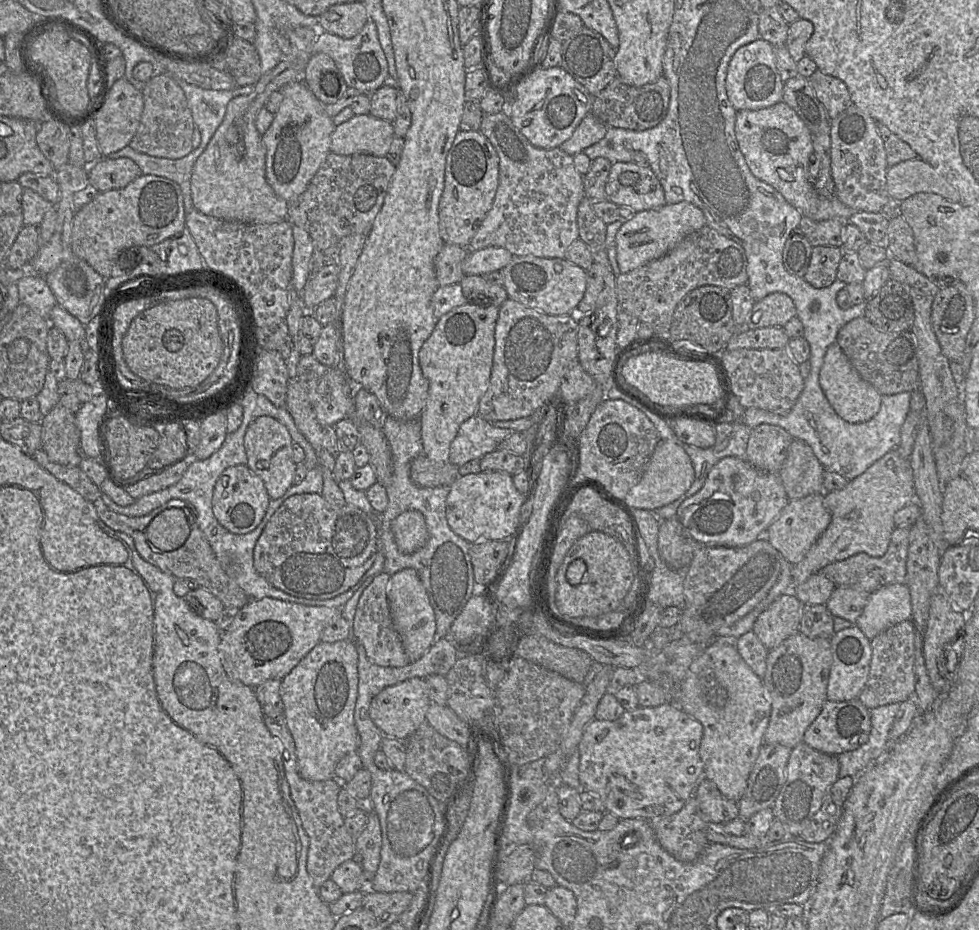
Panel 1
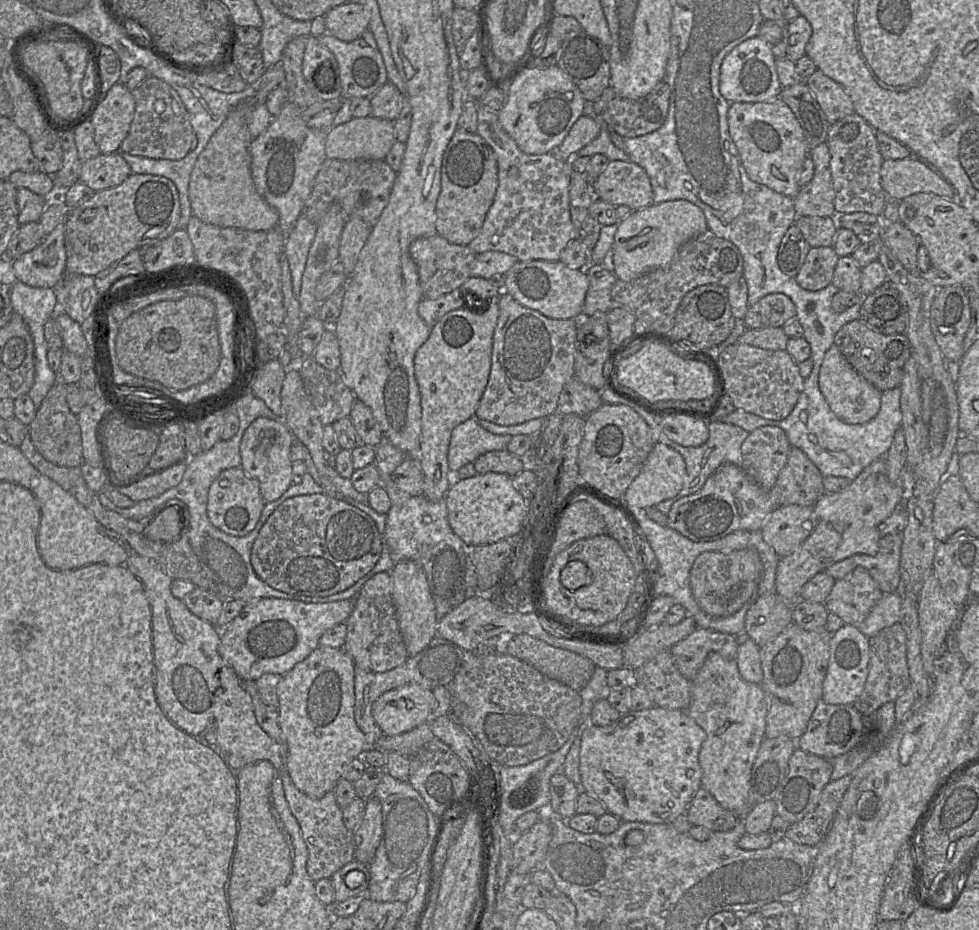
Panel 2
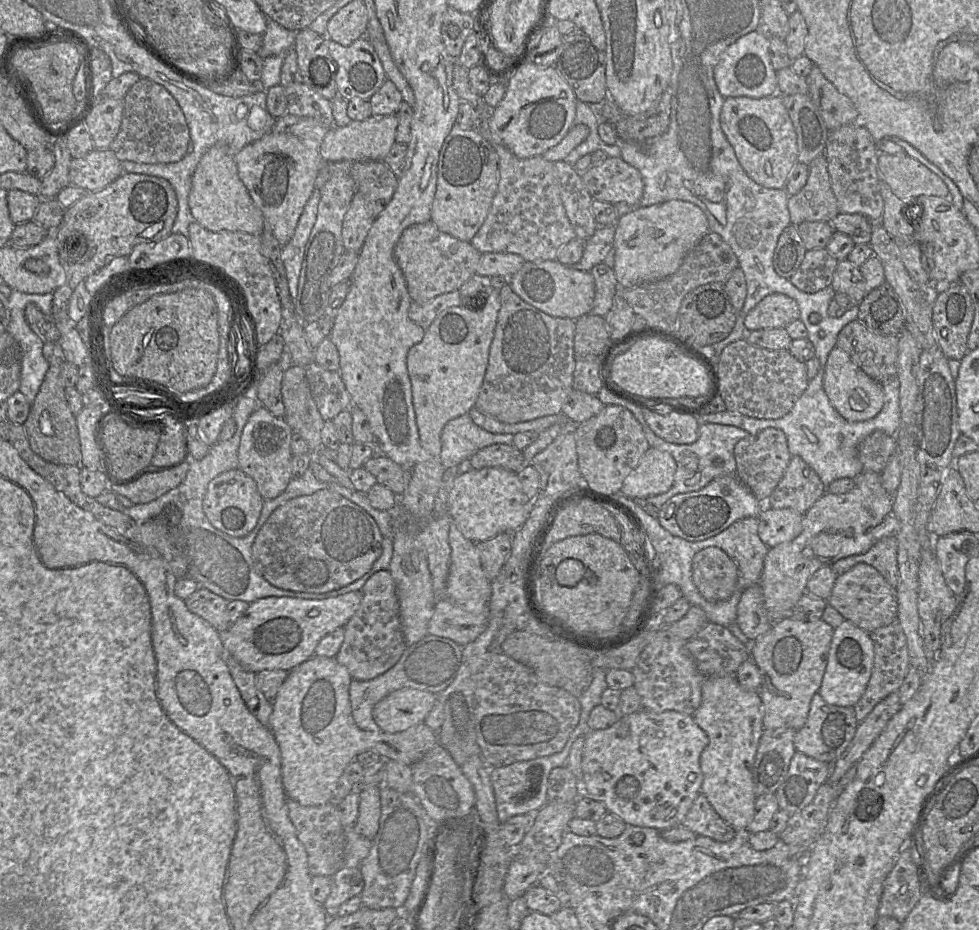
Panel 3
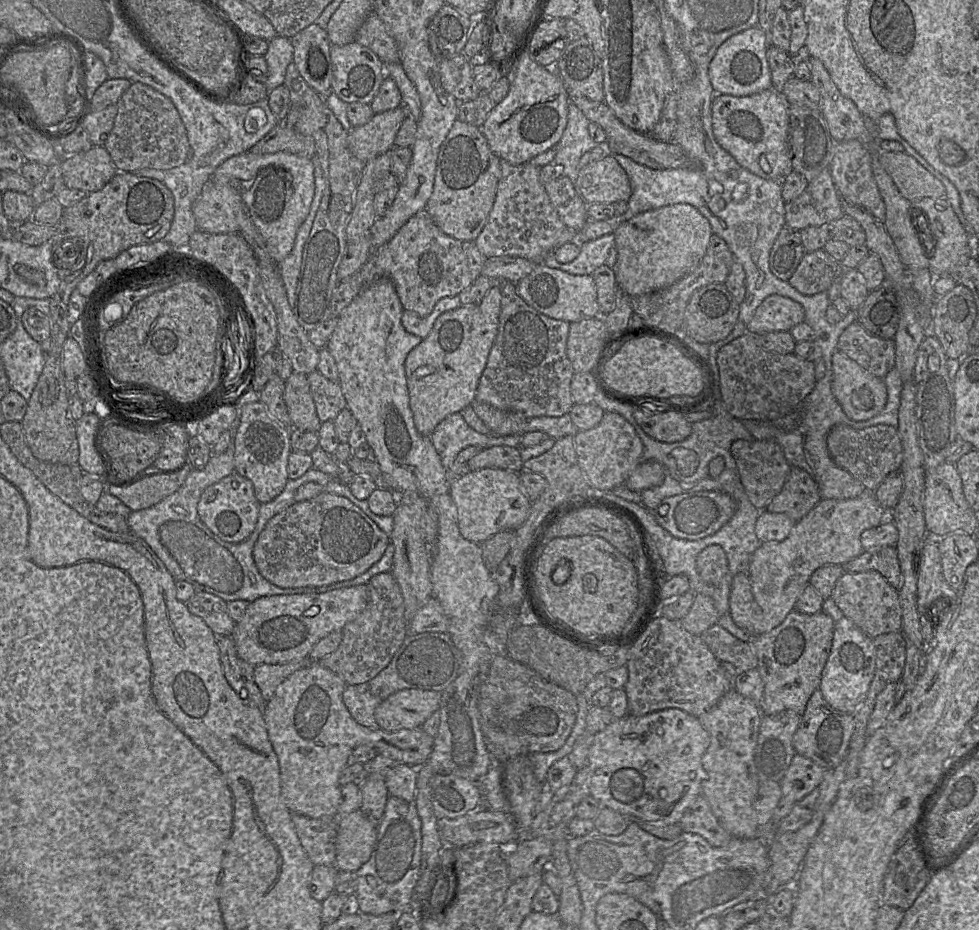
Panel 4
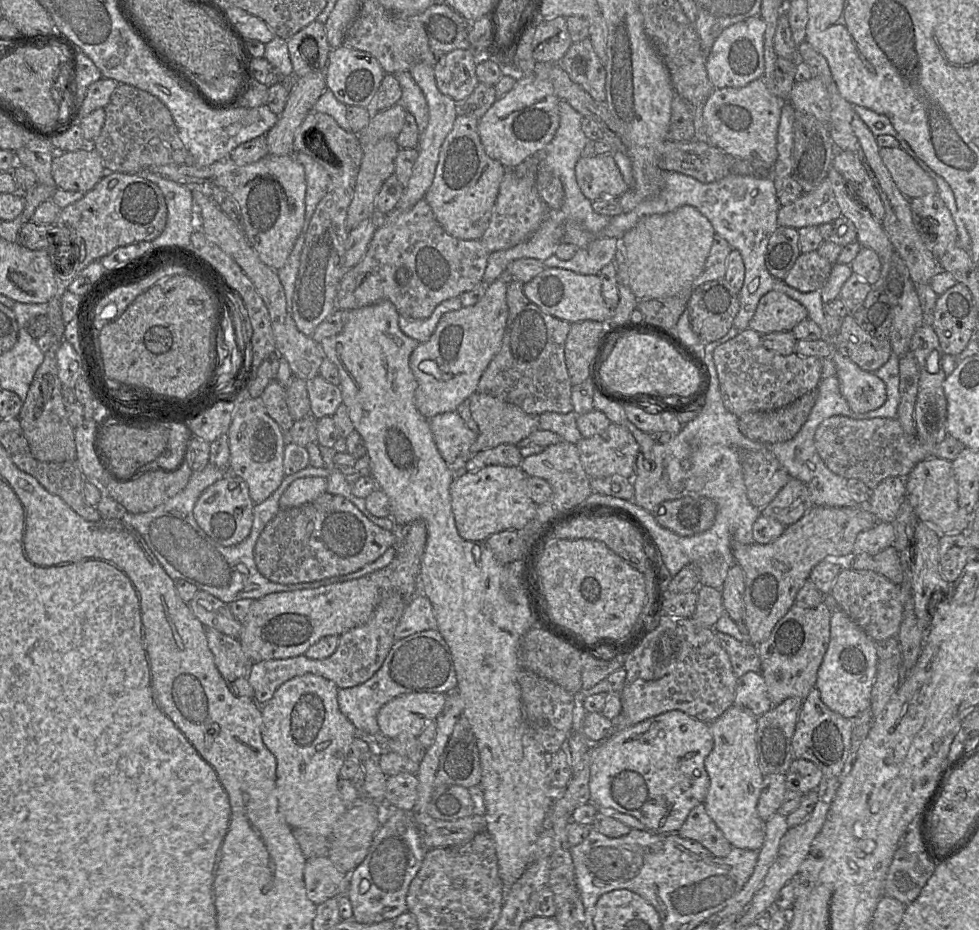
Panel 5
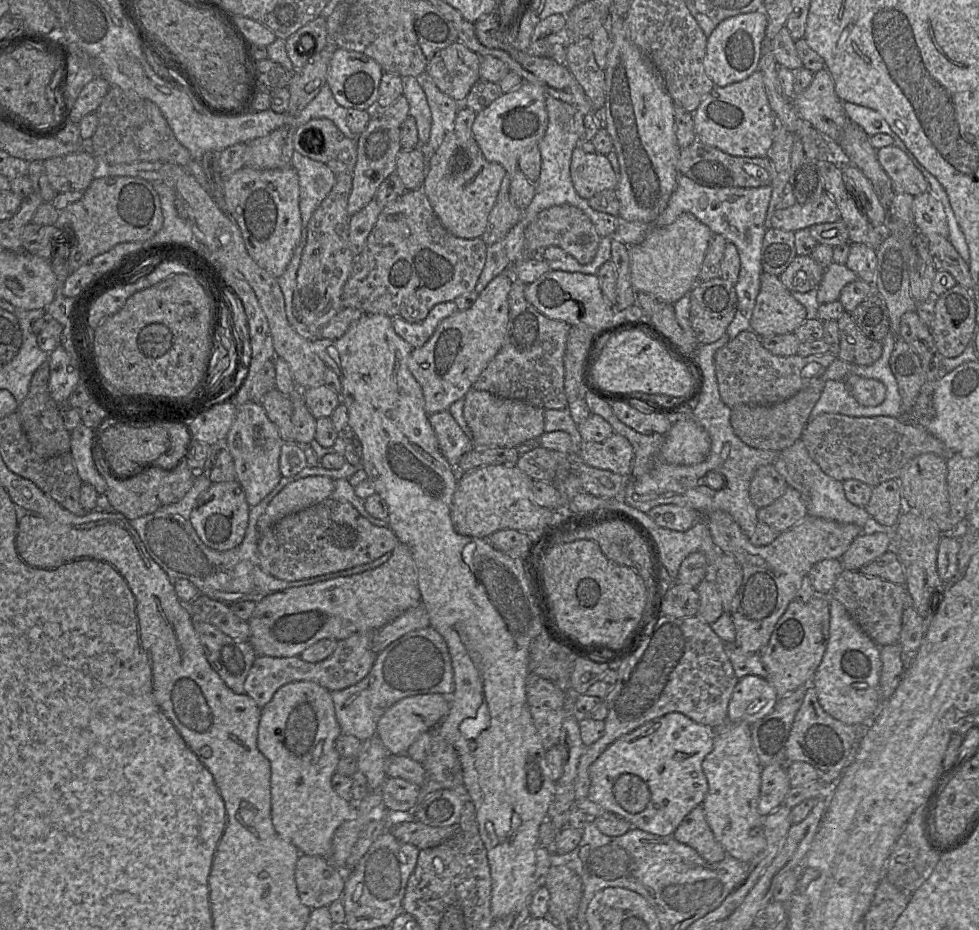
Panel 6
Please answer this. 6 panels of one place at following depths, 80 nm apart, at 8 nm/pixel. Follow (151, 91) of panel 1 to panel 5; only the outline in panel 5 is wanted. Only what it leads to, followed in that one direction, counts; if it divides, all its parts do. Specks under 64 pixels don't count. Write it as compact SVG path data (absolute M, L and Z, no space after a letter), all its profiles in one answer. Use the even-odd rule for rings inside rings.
M119 84L104 107L105 121L98 137L93 143L87 143L99 153L107 171L121 173L141 173L149 167L167 164L184 164L187 148L178 136L177 128L168 108L155 96L132 85Z

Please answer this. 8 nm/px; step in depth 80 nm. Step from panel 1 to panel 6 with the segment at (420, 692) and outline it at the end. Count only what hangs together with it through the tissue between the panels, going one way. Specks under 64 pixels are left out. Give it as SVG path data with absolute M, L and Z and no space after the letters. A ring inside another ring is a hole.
M419 694L405 697L392 705L378 720L376 735L390 755L405 754L414 741L424 732L435 728L448 714L450 696Z

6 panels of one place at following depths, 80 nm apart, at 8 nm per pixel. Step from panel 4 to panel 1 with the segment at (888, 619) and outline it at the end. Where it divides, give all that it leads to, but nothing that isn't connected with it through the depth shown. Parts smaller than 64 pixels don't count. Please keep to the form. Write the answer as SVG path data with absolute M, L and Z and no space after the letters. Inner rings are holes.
M835 587L826 603L826 608L832 616L855 624L863 613L871 594L849 587Z

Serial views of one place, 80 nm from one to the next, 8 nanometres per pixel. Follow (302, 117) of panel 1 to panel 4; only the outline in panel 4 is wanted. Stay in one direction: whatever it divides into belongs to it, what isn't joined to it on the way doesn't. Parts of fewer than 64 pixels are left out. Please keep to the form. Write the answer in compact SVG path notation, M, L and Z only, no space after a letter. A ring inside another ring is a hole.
M247 151L221 163L210 180L228 184L238 191L272 260L278 264L285 259L294 246L297 231L309 213L314 196L311 159L283 151L271 154Z

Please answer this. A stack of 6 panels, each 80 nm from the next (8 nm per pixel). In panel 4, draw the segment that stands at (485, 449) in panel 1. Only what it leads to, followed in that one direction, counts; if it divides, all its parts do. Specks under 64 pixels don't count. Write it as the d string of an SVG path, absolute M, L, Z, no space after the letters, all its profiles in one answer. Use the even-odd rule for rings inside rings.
M460 412L443 419L430 438L445 469L450 469L460 451L468 446L483 449L497 445L522 447L522 434L505 436L480 434L466 423Z

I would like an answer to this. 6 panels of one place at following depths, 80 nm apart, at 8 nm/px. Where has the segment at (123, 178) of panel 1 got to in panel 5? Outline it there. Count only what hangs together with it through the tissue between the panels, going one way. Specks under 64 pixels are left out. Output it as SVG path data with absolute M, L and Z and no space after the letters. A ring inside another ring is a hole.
M85 147L54 154L52 176L58 189L87 193L106 174L99 153L92 147Z

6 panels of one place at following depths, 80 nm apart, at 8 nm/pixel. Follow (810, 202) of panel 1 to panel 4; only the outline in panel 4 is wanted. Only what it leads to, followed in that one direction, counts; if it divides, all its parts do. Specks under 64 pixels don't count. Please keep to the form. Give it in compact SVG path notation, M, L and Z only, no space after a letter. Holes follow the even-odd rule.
M773 88L749 96L715 94L711 103L714 137L743 168L782 185L793 171L788 105Z

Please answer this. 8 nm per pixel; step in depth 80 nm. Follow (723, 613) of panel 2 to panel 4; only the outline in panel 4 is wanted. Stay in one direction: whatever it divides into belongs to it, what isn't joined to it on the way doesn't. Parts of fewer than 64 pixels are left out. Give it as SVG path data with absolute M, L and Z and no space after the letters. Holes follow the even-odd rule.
M711 545L696 557L696 569L701 579L711 586L718 586L728 572L728 561L721 546Z

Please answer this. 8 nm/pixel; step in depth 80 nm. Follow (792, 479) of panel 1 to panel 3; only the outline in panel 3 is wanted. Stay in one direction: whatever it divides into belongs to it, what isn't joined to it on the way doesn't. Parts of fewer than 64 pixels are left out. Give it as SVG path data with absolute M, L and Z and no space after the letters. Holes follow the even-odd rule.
M791 456L789 464L765 505L790 508L805 514L826 493L818 474L799 456Z

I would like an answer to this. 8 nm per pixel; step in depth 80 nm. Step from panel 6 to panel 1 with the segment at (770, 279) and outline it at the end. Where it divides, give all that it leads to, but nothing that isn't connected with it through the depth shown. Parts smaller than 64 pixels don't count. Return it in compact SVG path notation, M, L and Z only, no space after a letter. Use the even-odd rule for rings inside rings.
M773 292L754 302L745 320L748 329L784 327L796 316L793 300L785 293Z

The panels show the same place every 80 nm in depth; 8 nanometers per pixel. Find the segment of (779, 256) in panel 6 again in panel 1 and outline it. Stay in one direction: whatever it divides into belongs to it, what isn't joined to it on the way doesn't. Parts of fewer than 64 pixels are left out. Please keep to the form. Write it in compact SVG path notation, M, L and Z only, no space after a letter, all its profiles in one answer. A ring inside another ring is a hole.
M794 229L787 238L782 253L783 265L787 272L803 278L809 267L812 249L802 230Z

